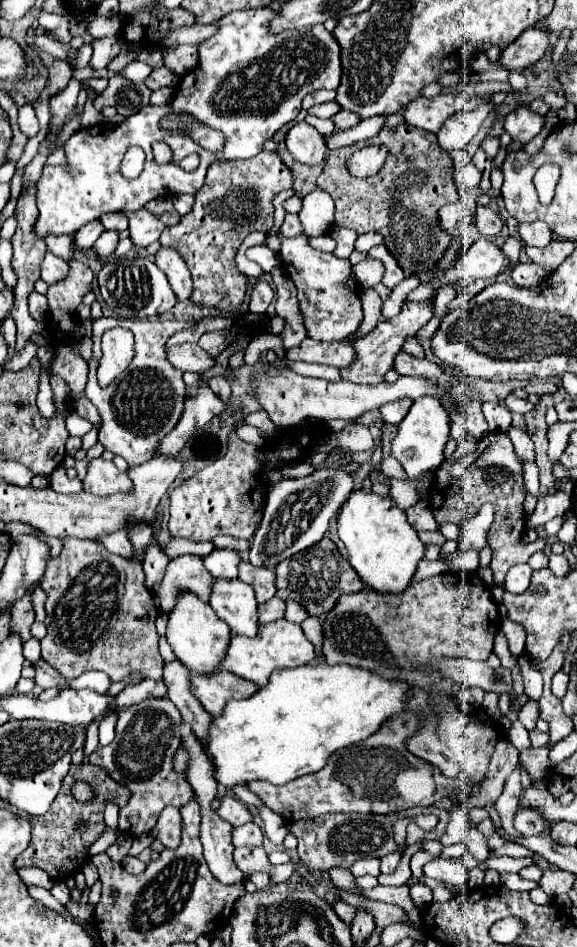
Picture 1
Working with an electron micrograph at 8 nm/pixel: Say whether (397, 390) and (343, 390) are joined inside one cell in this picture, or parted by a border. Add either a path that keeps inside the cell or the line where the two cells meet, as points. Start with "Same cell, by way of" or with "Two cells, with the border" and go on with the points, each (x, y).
Same cell, by way of (370, 395)

